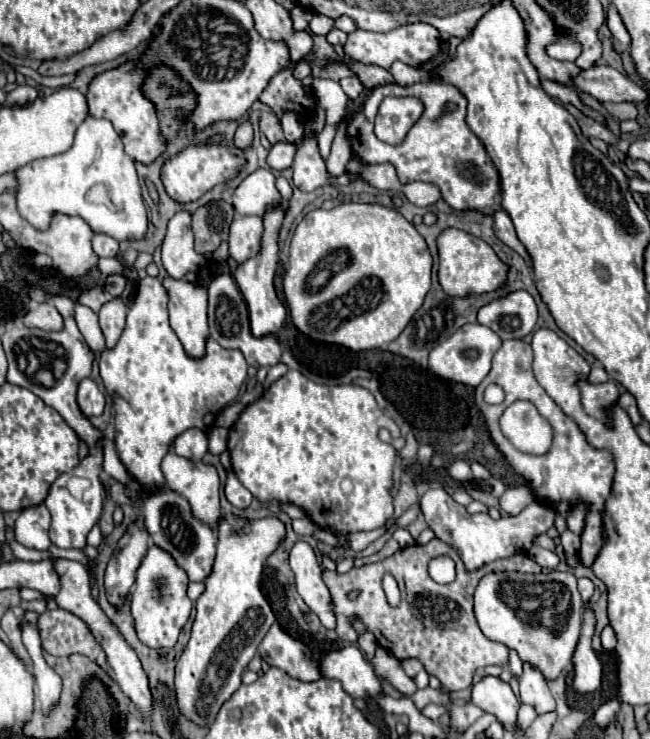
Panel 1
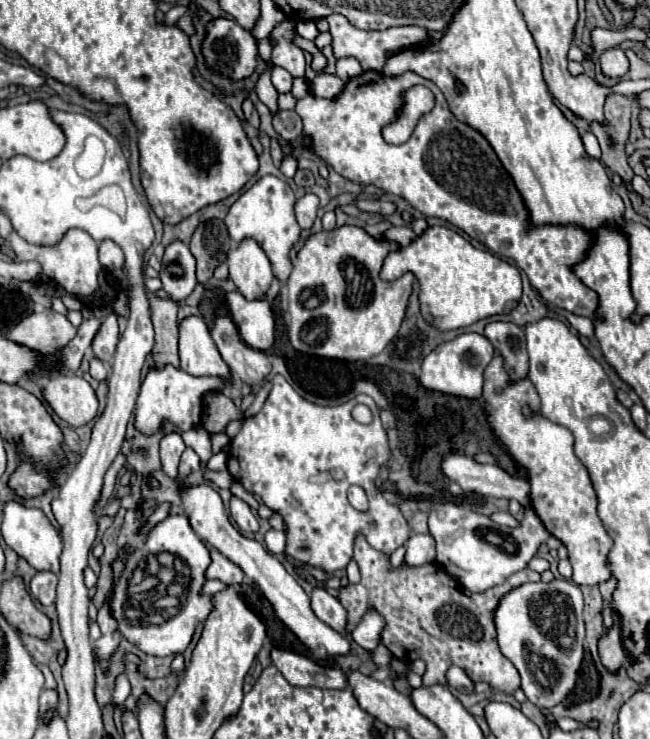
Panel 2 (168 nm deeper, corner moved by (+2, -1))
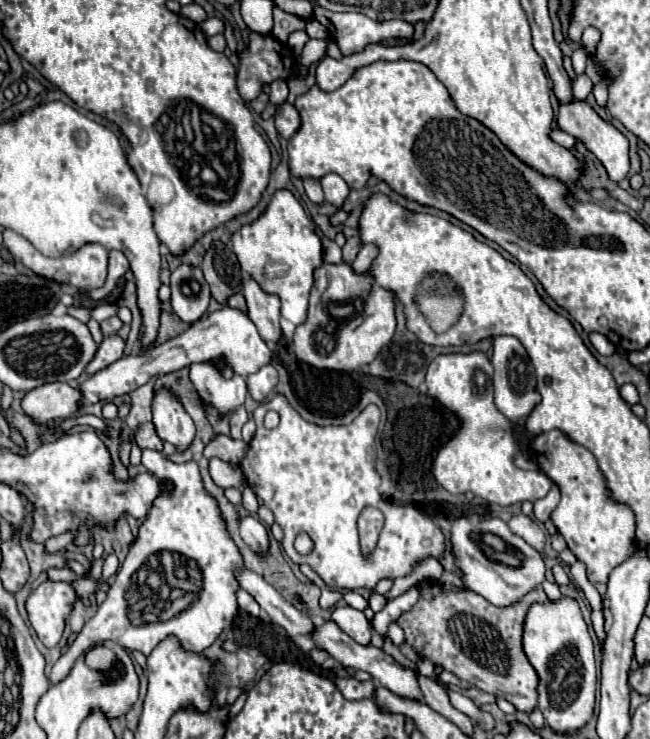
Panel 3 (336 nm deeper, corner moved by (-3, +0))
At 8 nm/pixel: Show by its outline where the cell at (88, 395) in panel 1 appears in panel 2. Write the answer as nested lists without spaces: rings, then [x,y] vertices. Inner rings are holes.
[[[57,376],[43,384],[43,394],[59,418],[71,426],[83,426],[97,416],[97,396],[91,384],[79,376]]]

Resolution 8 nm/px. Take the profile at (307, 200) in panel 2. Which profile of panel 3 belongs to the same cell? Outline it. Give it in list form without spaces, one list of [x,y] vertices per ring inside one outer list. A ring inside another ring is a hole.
[[[324,241],[324,261],[326,263],[340,263],[342,251],[336,247],[334,241]]]

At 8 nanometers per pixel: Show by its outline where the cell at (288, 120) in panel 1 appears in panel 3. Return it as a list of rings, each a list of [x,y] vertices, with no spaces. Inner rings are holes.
[[[282,103],[276,109],[276,129],[284,139],[290,139],[300,127],[300,115],[290,103]]]

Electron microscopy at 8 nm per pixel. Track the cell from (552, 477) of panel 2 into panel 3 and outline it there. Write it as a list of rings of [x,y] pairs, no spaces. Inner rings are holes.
[[[562,431],[538,435],[530,445],[532,457],[540,469],[560,487],[562,499],[552,511],[556,529],[564,535],[568,549],[588,567],[590,583],[608,583],[608,575],[634,551],[634,513],[624,503],[612,503],[606,479],[602,477],[596,457],[578,443],[572,443]]]

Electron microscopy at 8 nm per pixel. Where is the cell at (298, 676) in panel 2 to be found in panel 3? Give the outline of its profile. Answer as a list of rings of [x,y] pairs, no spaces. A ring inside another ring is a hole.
[[[354,677],[336,679],[336,687],[342,691],[346,699],[370,699],[374,697],[374,691],[376,691],[374,681],[358,681]]]

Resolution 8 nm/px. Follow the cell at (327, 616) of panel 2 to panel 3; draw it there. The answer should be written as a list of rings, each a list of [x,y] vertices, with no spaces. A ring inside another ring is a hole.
[[[336,607],[332,611],[332,621],[346,633],[350,635],[356,643],[360,645],[370,645],[372,631],[368,627],[368,621],[362,611],[354,607]]]

